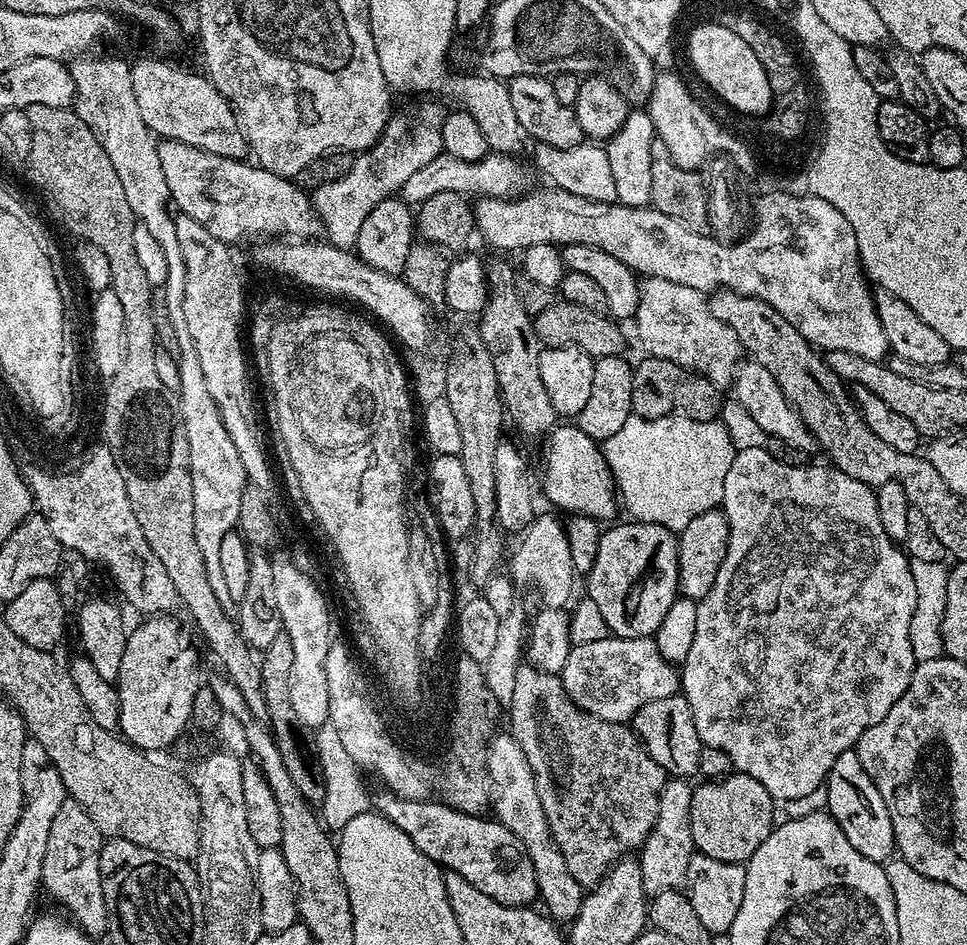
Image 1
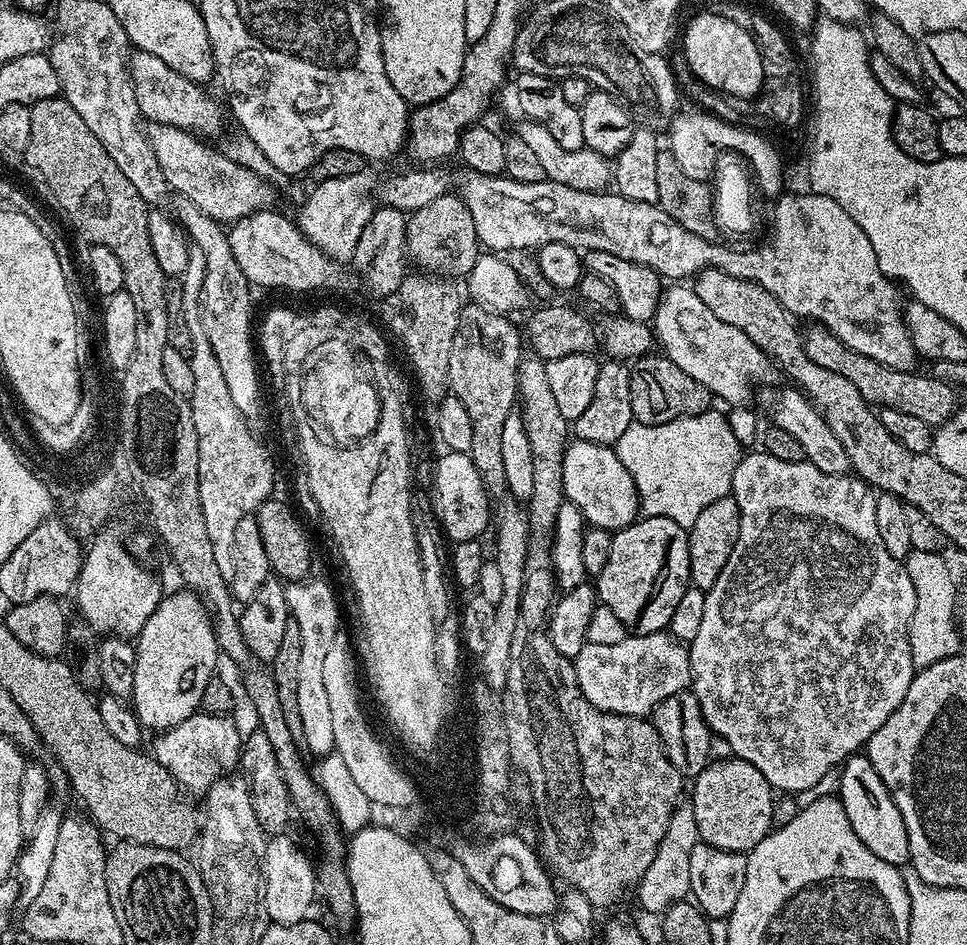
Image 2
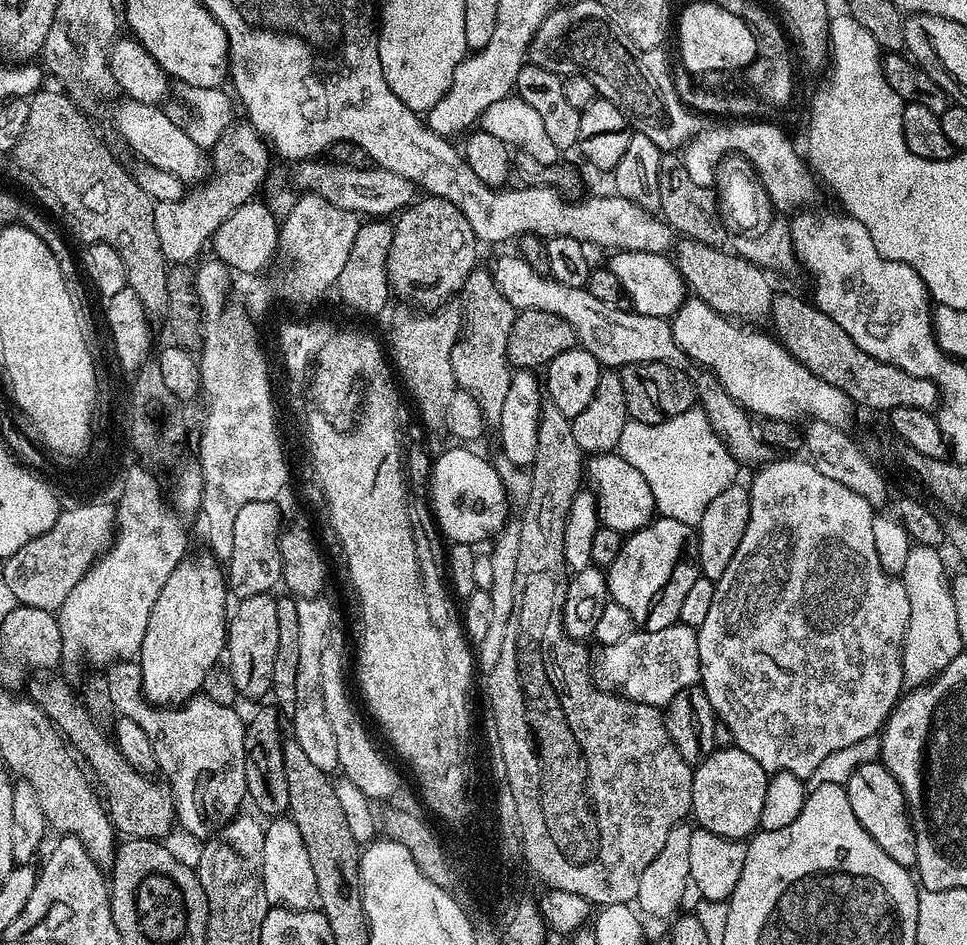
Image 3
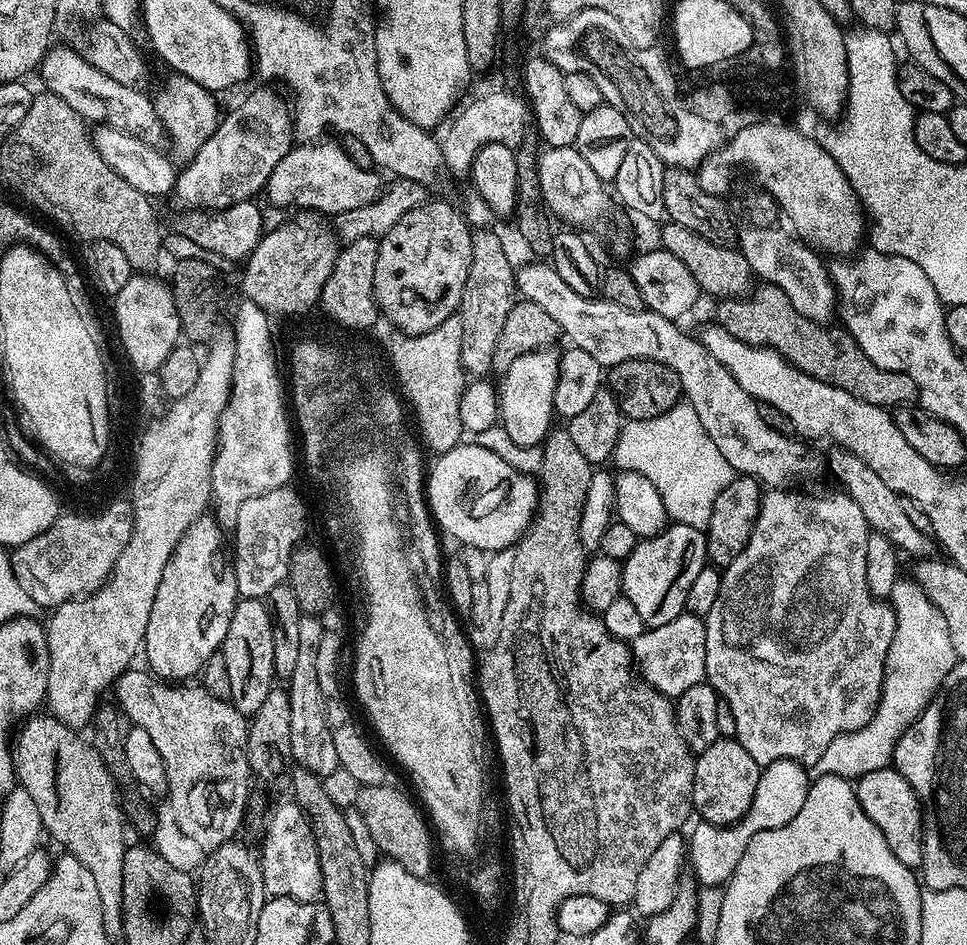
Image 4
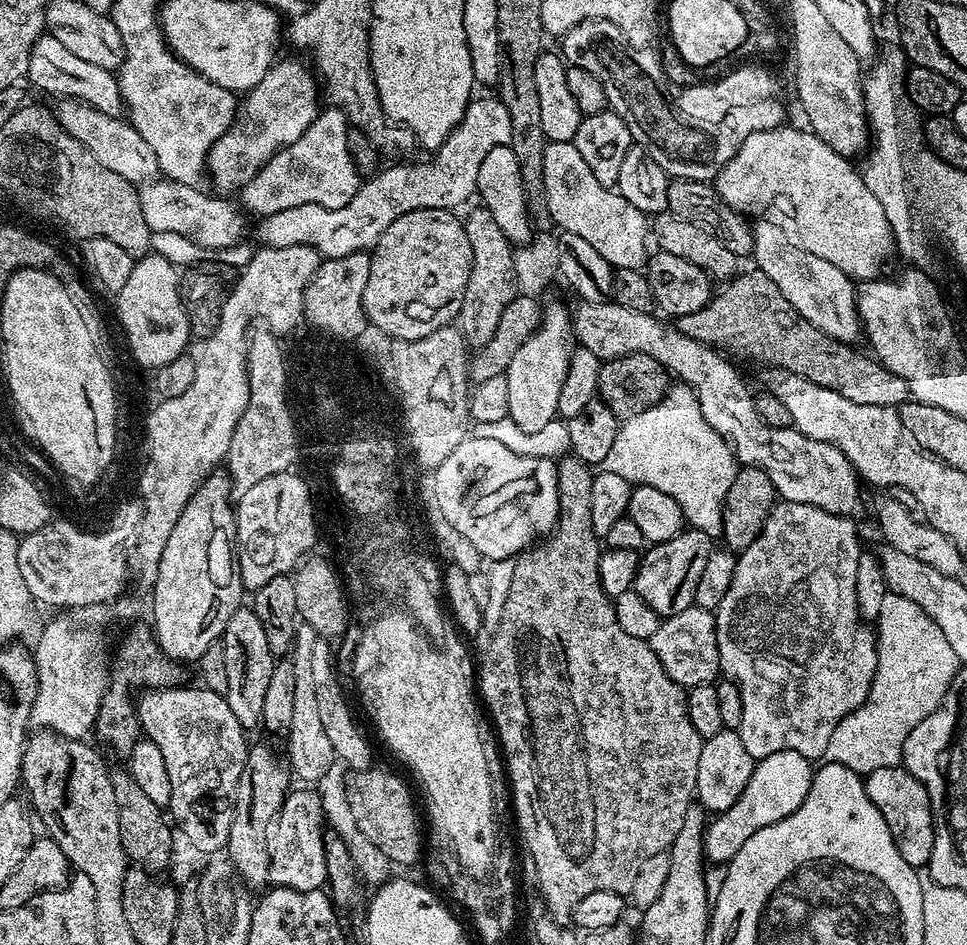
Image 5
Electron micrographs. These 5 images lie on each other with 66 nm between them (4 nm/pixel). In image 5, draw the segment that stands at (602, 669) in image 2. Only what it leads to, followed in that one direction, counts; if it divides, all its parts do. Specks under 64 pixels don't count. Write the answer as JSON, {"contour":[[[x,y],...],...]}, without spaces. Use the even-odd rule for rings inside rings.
{"contour":[[[693,606],[667,617],[650,641],[666,674],[685,689],[715,681],[721,675],[720,650],[716,641],[716,617],[711,611]]]}

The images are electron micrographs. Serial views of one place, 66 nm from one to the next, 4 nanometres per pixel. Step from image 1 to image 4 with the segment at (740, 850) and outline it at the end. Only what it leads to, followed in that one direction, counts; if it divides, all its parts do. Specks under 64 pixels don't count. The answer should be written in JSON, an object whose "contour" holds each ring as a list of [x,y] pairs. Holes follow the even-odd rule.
{"contour":[[[719,739],[696,756],[696,789],[692,791],[692,807],[703,823],[737,824],[750,810],[754,802],[754,790],[758,790],[762,766],[750,758],[750,753],[733,739]]]}

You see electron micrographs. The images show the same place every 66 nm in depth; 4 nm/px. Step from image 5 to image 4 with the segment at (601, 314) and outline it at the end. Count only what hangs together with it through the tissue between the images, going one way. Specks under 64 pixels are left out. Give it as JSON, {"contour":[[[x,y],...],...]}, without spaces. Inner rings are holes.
{"contour":[[[531,262],[517,269],[516,285],[523,299],[540,306],[554,322],[557,322],[561,333],[566,338],[568,336],[568,342],[573,347],[584,350],[601,368],[607,370],[614,365],[632,360],[660,362],[664,366],[670,366],[674,374],[678,374],[680,391],[686,397],[686,403],[692,407],[694,414],[698,414],[698,422],[702,422],[706,434],[710,434],[710,442],[714,442],[714,446],[722,450],[722,456],[726,458],[726,462],[730,462],[733,473],[752,476],[764,486],[788,486],[791,485],[791,480],[796,480],[799,476],[816,476],[820,468],[822,472],[821,457],[819,460],[806,445],[791,440],[786,433],[779,432],[776,428],[771,428],[760,413],[762,408],[758,401],[750,394],[746,394],[746,390],[738,386],[734,374],[730,374],[730,370],[726,370],[722,362],[714,357],[714,354],[710,354],[697,337],[686,334],[679,323],[645,308],[630,311],[603,298],[577,294],[546,262]]]}

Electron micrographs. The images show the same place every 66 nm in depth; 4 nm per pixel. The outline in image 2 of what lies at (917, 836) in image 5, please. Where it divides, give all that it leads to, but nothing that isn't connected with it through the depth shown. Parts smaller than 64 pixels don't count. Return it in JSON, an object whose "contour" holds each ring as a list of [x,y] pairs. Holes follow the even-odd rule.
{"contour":[[[853,754],[844,761],[839,769],[838,799],[846,810],[846,818],[850,818],[850,826],[854,826],[854,834],[862,838],[866,850],[878,854],[882,862],[890,862],[897,866],[909,863],[910,838],[906,834],[906,822],[888,793],[888,787],[878,778],[878,770],[868,761],[867,755]]]}

